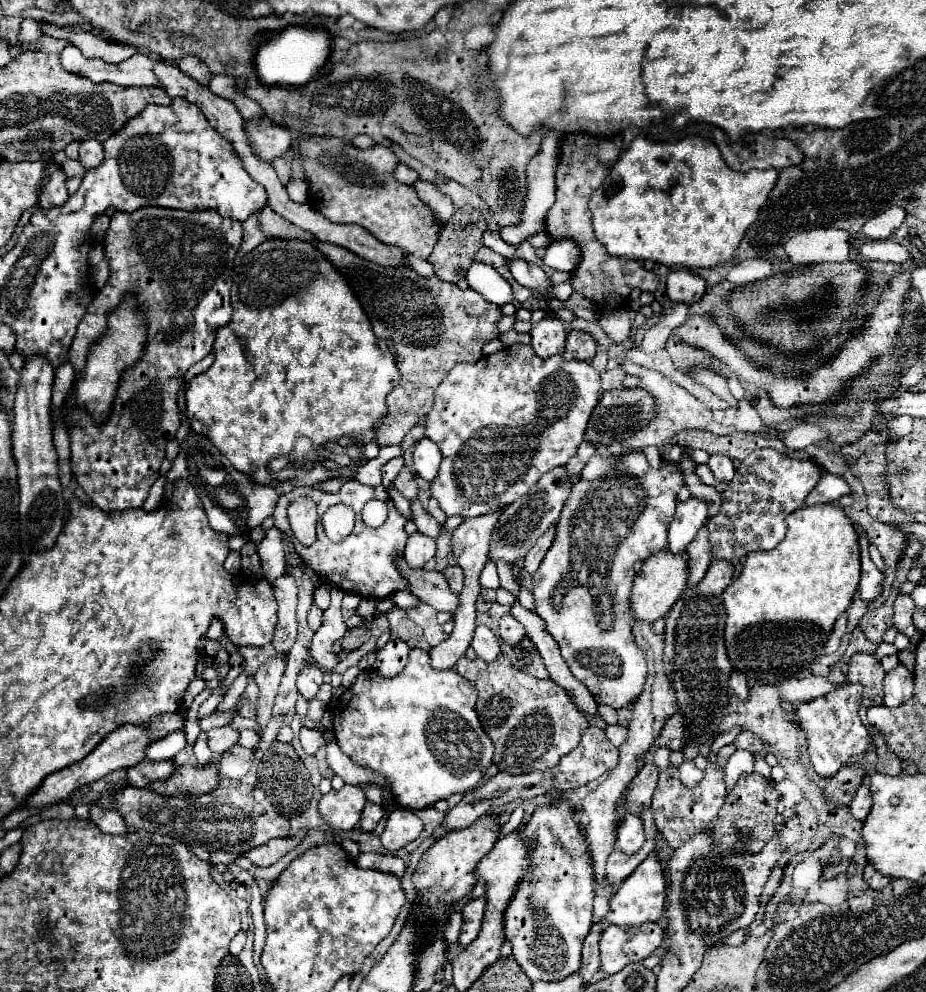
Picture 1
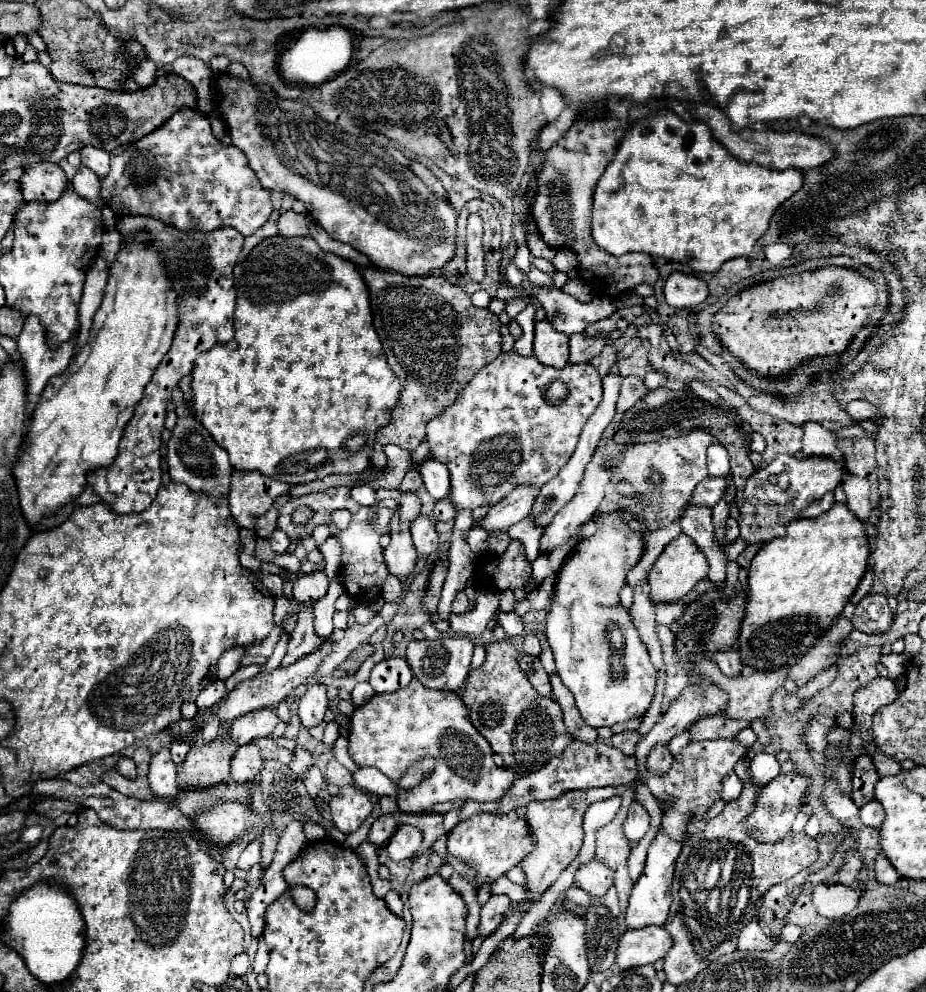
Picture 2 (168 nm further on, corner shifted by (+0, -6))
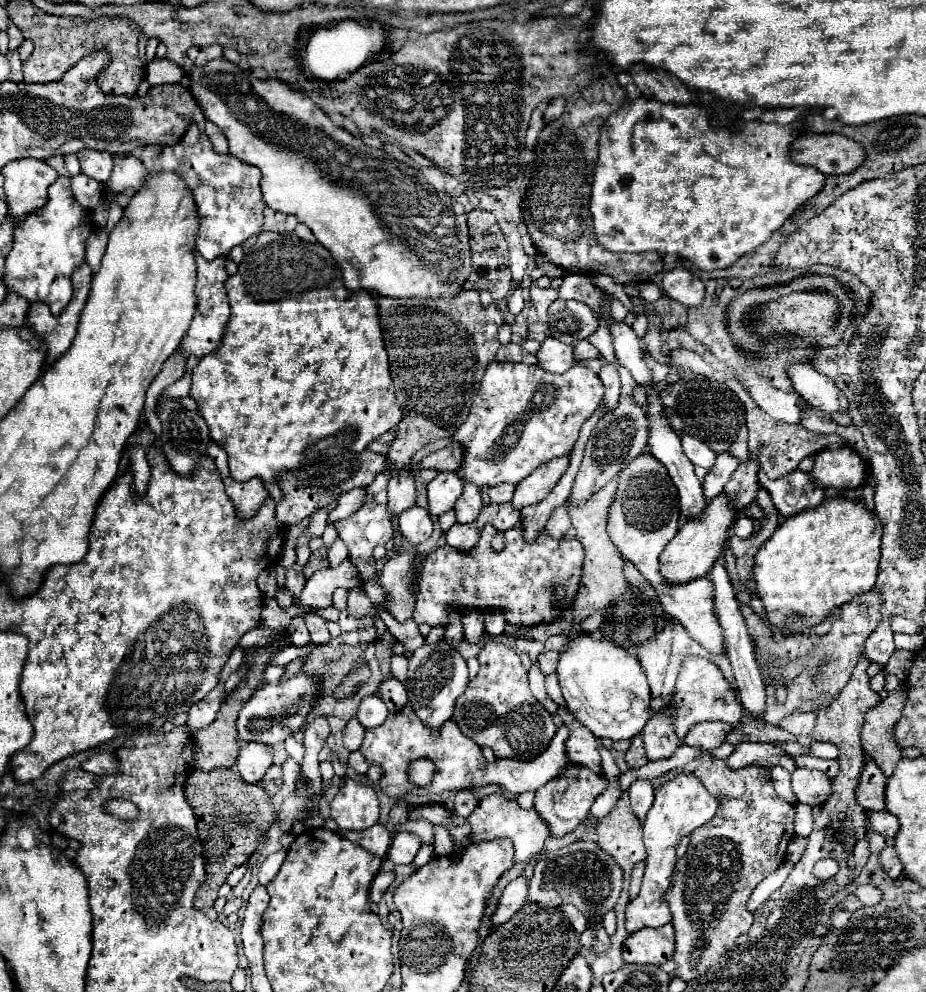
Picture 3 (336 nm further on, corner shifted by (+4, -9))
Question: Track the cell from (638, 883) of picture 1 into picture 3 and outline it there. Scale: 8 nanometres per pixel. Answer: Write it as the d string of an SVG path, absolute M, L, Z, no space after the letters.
M678 773L670 781L662 783L654 793L654 803L644 821L644 845L648 851L646 869L642 877L642 889L636 899L632 899L626 907L626 929L634 933L644 927L662 927L670 923L670 911L664 901L664 893L670 887L670 877L676 865L676 847L680 839L692 833L696 827L704 825L704 821L712 819L720 801L716 795L708 793L704 785L692 773Z

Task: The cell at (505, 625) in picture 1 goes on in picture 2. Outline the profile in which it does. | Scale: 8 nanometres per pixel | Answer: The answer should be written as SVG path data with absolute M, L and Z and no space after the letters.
M528 634L524 638L524 652L530 654L530 656L536 656L536 658L542 654L542 644L540 644L536 634Z

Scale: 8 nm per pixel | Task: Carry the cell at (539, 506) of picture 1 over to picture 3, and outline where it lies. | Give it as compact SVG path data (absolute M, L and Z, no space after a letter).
M606 363L600 371L600 379L604 385L604 413L610 413L612 409L616 409L620 399L620 377L616 367Z

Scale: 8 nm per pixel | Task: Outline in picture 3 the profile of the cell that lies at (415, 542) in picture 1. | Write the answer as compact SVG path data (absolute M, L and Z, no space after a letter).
M414 505L398 517L398 527L410 545L420 545L432 535L432 521L426 509Z

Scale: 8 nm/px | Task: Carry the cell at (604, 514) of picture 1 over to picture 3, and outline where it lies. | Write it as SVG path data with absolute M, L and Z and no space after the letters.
M598 629L594 633L586 633L586 631L574 633L568 639L566 649L558 657L556 675L558 675L558 683L560 683L566 707L596 737L632 739L634 735L638 735L642 731L642 727L646 725L646 721L652 717L652 713L648 709L648 703L650 703L650 685L648 685L644 667L640 665L640 661L630 651L626 651L624 647L616 645L614 641L610 641L602 633L602 629Z

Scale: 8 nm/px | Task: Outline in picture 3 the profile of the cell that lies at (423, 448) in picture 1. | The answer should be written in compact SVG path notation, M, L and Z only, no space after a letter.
M438 473L430 483L428 483L428 501L430 501L430 513L432 515L442 515L450 511L456 503L456 499L462 493L464 483L456 473Z

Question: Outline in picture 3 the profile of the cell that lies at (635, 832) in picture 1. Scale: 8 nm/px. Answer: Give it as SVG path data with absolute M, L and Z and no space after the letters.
M638 779L630 785L628 793L630 793L630 809L636 815L636 819L644 825L646 813L654 801L654 785L646 779Z

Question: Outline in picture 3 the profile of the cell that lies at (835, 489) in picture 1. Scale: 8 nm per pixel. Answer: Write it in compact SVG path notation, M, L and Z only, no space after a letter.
M759 464L758 479L760 479L760 485L772 495L774 507L784 517L792 517L806 509L816 509L824 501L824 489L816 489L816 485L808 481L808 475L802 475L802 473L796 475L796 471L792 471L788 473L788 477L770 481L766 479Z

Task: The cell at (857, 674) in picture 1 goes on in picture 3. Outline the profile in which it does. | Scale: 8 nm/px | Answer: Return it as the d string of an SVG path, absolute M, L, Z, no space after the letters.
M904 689L890 691L886 699L866 711L866 719L862 725L860 739L864 753L882 769L886 777L892 775L898 761L902 759L902 751L892 739L892 725L900 719L900 709L904 707L904 701Z

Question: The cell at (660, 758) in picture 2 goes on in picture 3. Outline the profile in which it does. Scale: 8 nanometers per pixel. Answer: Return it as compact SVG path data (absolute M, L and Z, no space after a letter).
M666 709L652 715L652 719L642 729L642 739L644 739L646 757L650 761L668 759L680 747L680 741L676 737L674 729L672 729L672 723L668 721L668 711Z

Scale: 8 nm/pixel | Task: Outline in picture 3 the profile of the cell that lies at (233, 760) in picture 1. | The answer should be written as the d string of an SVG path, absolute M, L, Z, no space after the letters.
M242 743L236 761L236 771L244 781L258 783L272 763L272 747L260 743Z

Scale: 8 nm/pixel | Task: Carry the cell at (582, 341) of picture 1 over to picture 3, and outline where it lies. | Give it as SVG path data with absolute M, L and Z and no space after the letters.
M588 339L578 341L578 343L574 345L574 359L576 359L576 361L594 359L594 357L600 357L600 353L598 353L598 349L596 349Z

